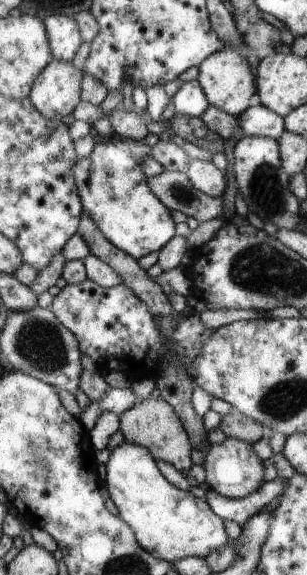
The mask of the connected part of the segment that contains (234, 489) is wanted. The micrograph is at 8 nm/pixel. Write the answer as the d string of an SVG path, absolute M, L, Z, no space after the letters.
M226 437L224 442L220 444L211 444L205 455L202 465L206 473L205 481L210 489L224 497L233 500L245 498L247 495L258 491L258 488L265 482L263 461L258 457L251 443Z

